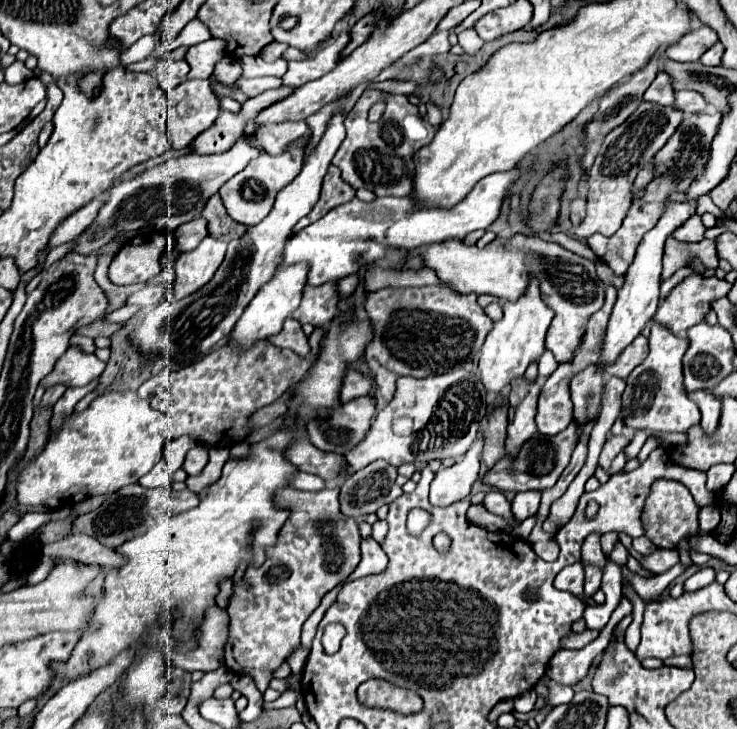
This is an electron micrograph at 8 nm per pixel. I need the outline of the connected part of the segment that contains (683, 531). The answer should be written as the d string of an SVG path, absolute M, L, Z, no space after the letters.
M658 480L652 486L652 492L648 496L648 506L644 510L644 526L646 536L658 546L658 548L676 548L678 542L684 536L698 534L698 506L692 502L688 488L674 480Z

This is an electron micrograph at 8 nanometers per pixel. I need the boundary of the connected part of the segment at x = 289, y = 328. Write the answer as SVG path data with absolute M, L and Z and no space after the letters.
M288 318L282 326L282 332L278 332L276 336L270 336L268 340L278 348L288 348L288 350L296 352L298 356L308 356L308 352L310 352L308 338L304 336L302 326L294 318Z

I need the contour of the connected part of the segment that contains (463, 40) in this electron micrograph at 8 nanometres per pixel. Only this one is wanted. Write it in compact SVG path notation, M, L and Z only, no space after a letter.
M468 28L457 35L458 44L464 48L466 54L474 56L476 52L480 52L480 48L484 46L484 42L478 38L478 34L474 32L474 28Z

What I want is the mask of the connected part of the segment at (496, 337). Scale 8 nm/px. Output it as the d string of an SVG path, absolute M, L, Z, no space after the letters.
M530 276L528 288L516 302L502 304L502 312L502 320L492 322L492 330L480 350L480 380L490 394L500 394L512 378L522 376L528 364L542 356L546 332L554 318L554 310L550 310L540 298L540 286L534 276Z

